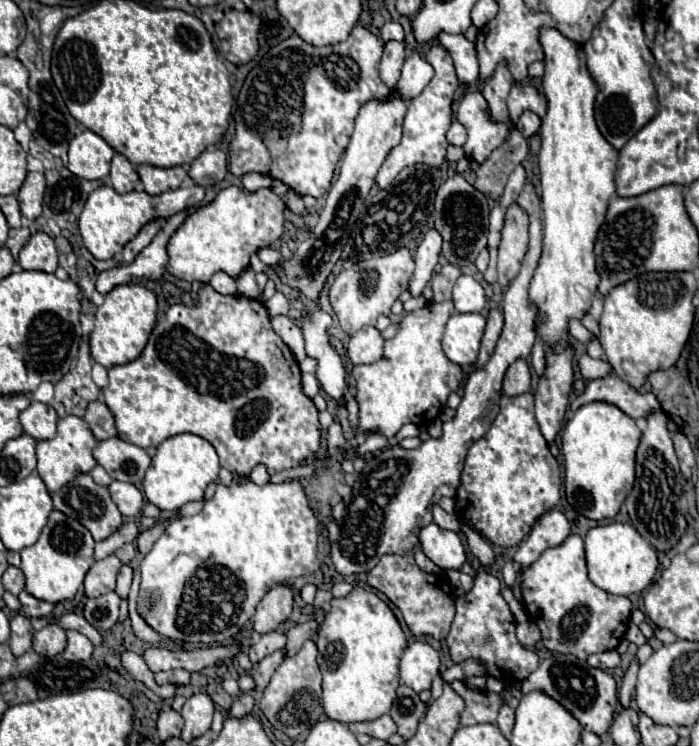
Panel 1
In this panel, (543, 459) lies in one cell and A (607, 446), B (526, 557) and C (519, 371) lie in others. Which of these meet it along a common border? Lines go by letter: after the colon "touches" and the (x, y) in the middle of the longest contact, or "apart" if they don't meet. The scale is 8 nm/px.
A: touches (562, 483)
B: touches (532, 526)
C: touches (516, 394)

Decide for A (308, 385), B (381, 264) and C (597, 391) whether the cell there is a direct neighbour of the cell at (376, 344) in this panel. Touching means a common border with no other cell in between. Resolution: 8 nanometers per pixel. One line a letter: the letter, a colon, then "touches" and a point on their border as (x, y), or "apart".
A: apart
B: touches (360, 328)
C: apart

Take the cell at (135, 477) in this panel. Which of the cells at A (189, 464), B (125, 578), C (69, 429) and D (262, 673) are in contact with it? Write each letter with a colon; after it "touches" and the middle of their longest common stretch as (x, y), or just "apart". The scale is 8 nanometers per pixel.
A: touches (145, 473)
B: apart
C: touches (93, 453)
D: apart

